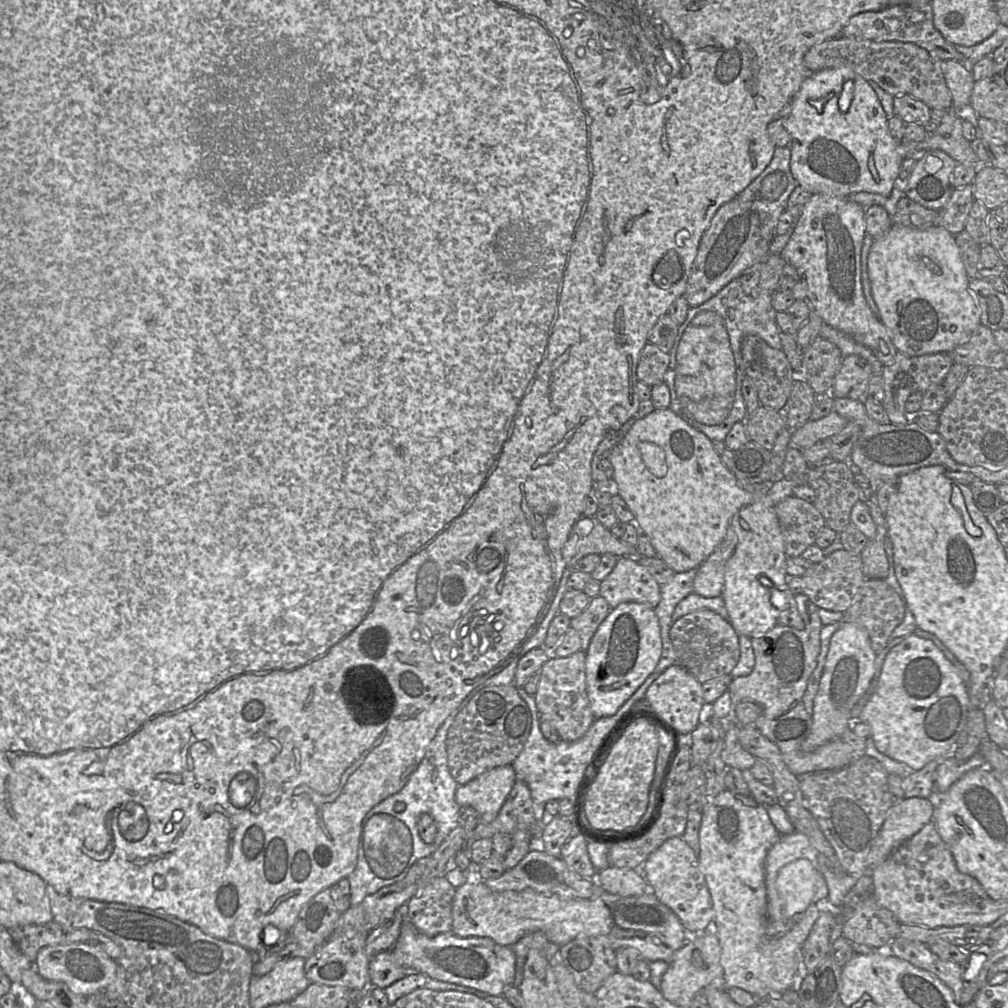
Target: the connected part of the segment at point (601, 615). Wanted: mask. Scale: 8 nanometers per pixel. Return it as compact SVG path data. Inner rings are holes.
M597 595L591 598L588 607L580 615L571 619L571 627L581 638L581 650L587 651L596 630L611 610L605 598Z

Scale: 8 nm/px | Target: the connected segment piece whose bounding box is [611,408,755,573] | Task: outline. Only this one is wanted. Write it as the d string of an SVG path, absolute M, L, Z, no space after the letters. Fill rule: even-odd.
M670 408L665 409L654 409L650 414L643 418L634 418L634 422L624 437L620 440L618 444L616 444L612 449L612 464L614 467L614 477L612 479L612 485L614 487L615 492L622 496L622 498L626 501L631 511L634 514L634 523L638 527L638 536L639 531L643 531L651 541L651 544L655 548L657 552L657 556L664 560L664 562L676 573L685 572L691 569L697 569L715 550L715 548L723 541L726 536L727 528L730 522L730 519L744 506L751 504L755 501L755 494L752 491L749 491L742 487L741 483L737 480L736 476L733 474L731 470L729 470L722 462L721 456L715 451L712 441L702 432L690 426L686 421L684 421L681 417L679 417L676 413L674 413Z

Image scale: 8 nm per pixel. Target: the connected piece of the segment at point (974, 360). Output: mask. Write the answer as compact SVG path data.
M983 324L977 327L966 343L958 345L948 354L954 363L968 367L986 366L997 370L1006 367L1006 352L997 345L993 331Z

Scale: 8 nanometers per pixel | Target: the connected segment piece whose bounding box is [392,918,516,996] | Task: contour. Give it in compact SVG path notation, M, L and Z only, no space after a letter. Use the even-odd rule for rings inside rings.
M406 918L392 949L398 962L439 981L467 986L493 996L500 996L513 985L516 955L511 947L502 946L488 937L459 937L453 932L428 937Z

